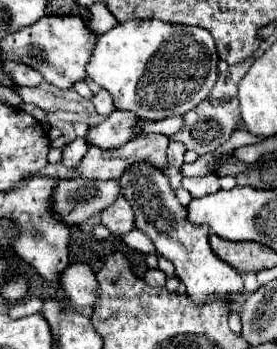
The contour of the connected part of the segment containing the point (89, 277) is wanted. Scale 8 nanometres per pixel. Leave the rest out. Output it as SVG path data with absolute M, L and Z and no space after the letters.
M86 263L70 265L60 277L64 293L70 297L70 305L78 307L92 307L98 299L98 281L96 274Z

